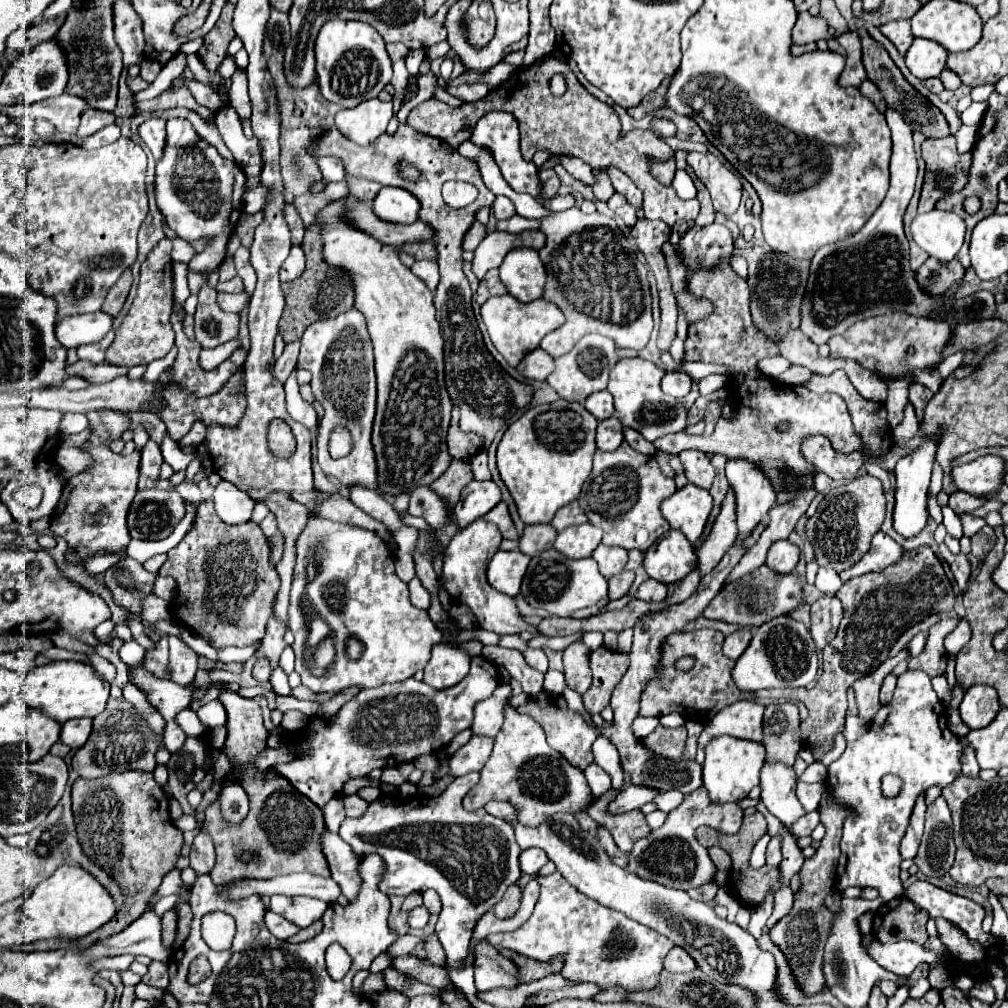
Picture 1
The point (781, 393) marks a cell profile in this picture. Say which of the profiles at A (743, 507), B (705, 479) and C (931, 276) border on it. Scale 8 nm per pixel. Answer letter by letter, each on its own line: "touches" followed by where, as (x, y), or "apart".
A: touches (762, 471)
B: touches (694, 449)
C: apart

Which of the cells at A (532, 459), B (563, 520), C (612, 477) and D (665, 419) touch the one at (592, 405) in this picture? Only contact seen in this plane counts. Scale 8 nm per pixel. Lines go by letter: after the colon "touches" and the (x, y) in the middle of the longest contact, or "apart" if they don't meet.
A: touches (590, 412)
B: apart
C: apart
D: touches (613, 400)

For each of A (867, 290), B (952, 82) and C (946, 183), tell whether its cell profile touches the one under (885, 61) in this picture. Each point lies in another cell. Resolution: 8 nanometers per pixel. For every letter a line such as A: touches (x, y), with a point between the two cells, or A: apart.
A: touches (902, 118)
B: apart
C: touches (939, 137)

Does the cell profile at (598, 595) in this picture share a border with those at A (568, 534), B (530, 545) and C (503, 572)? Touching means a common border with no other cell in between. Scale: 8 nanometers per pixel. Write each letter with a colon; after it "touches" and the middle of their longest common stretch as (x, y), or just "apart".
A: touches (569, 557)
B: touches (541, 551)
C: touches (524, 574)

